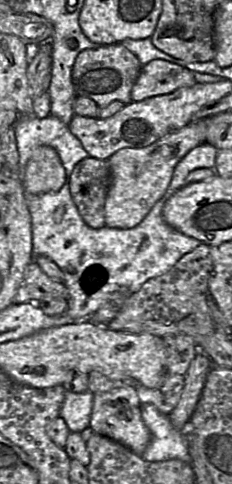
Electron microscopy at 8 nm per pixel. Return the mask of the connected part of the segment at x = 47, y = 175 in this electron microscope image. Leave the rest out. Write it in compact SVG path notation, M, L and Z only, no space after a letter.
M38 146L28 160L23 175L27 194L57 192L62 189L66 180L66 171L57 151L51 146Z

